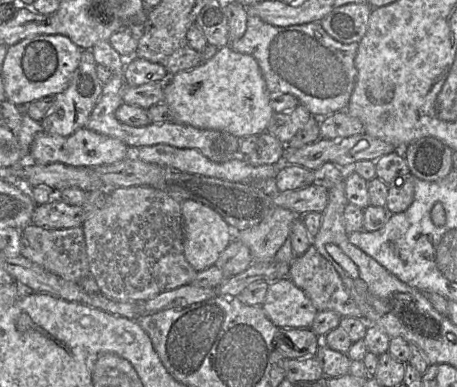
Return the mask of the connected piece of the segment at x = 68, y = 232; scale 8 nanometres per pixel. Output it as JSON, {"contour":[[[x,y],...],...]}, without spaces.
{"contour":[[[31,223],[20,234],[21,255],[44,269],[77,283],[90,272],[83,226],[47,229]]]}

